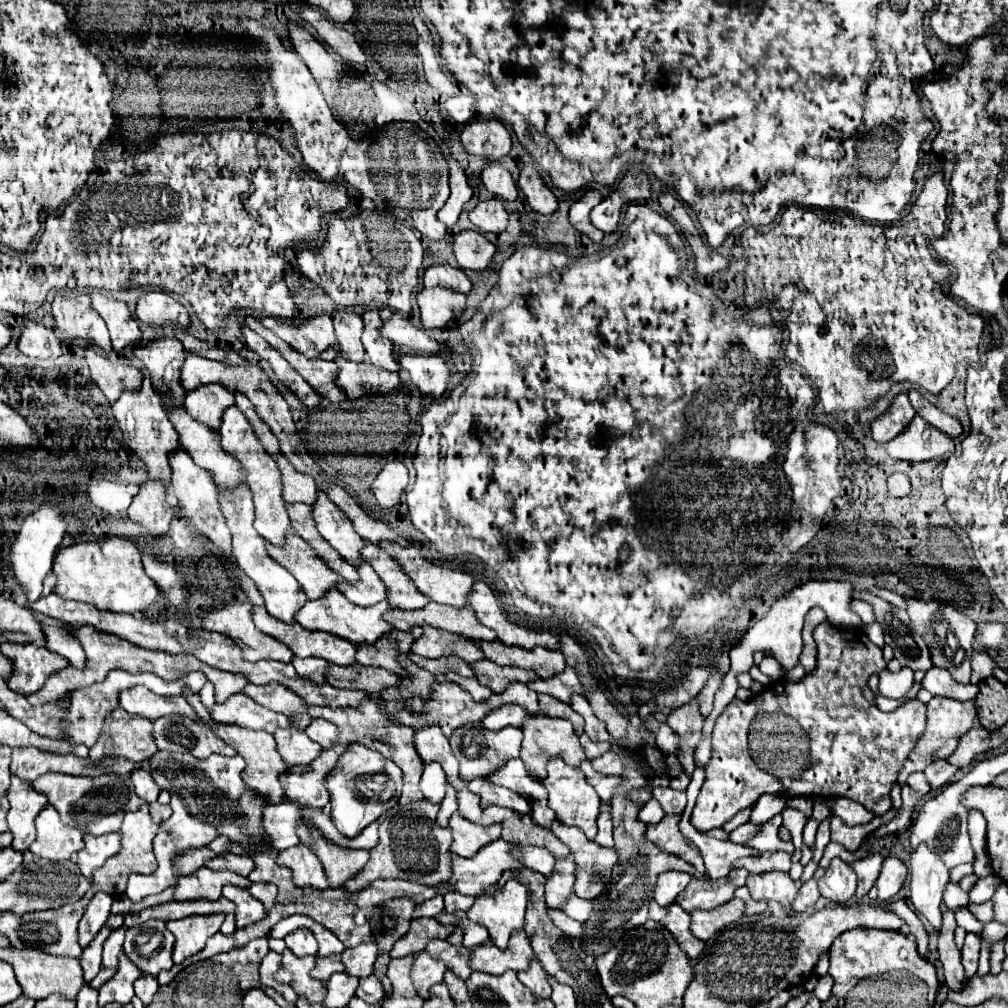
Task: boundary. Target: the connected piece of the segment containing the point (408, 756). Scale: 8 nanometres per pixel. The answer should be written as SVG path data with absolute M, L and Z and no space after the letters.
M366 699L366 703L354 711L350 711L350 707L346 707L346 709L310 707L308 713L312 717L322 717L322 719L336 723L340 727L340 733L342 733L342 743L358 741L358 743L368 745L370 749L380 751L384 757L394 759L396 765L404 773L404 791L418 791L418 781L422 775L422 763L418 763L418 755L414 755L414 747L410 747L410 739L414 735L410 727L394 725L394 723L390 723L390 719L386 719L386 715L378 715L378 709L374 707L374 703L370 703L370 699Z

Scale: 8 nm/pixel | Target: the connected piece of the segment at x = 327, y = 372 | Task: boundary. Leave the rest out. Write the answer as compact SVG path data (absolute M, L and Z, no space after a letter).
M272 331L264 333L264 339L268 343L272 343L272 347L276 351L282 353L282 357L318 391L320 387L330 389L332 395L326 395L330 399L330 403L340 403L342 401L342 391L338 391L338 387L334 385L334 377L338 375L338 367L334 361L322 361L322 359L308 359L304 357L300 351L294 351L294 347L290 347L286 341L278 339Z

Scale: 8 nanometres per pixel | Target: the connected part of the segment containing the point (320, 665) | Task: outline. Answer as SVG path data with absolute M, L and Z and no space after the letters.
M294 657L292 665L298 671L298 675L302 675L306 679L314 679L314 683L326 683L326 673L328 673L326 661L318 659L318 657L308 657L308 659Z

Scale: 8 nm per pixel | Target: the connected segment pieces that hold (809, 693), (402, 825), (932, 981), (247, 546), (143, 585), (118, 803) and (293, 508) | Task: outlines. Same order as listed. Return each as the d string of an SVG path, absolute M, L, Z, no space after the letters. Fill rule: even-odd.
M820 623L814 629L818 647L816 669L798 683L770 683L750 701L734 699L718 717L712 735L712 761L706 765L706 781L700 789L690 823L698 831L722 827L738 811L752 807L760 795L788 795L810 799L848 797L862 803L874 815L884 815L890 807L890 791L896 783L898 771L904 767L906 755L916 747L926 729L926 705L918 699L908 699L892 713L884 713L862 695L870 675L886 669L882 649L874 645L862 629L840 629L830 623ZM798 723L806 735L806 747L800 745Z
M420 801L414 805L394 807L386 811L386 815L382 817L384 821L380 825L380 841L370 851L366 867L354 879L350 879L350 883L344 885L346 893L358 893L376 879L406 879L424 885L438 885L448 881L452 875L452 831L440 829L436 825L436 813L438 805L430 801Z
M856 927L846 931L844 935L838 935L838 939L834 939L830 951L830 975L834 977L834 989L832 995L836 995L840 999L840 1005L844 1003L846 993L862 979L862 977L870 977L870 975L884 975L886 971L894 971L894 969L904 969L910 971L914 975L918 975L918 979L922 979L926 985L936 985L936 996L938 993L938 979L936 979L936 969L932 963L928 963L926 959L922 959L916 951L916 943L910 941L906 935L898 933L898 931L884 931L884 929L864 929L864 927Z
M236 487L234 491L220 491L220 493L222 493L222 513L226 515L226 525L232 531L232 553L236 557L238 567L256 583L258 591L264 597L268 613L272 617L292 625L298 609L302 607L302 603L306 603L306 593L302 591L298 581L280 563L270 559L270 555L266 553L264 539L256 533L256 529L252 525L254 523L254 503L252 503L250 489Z
M106 535L98 541L58 547L54 553L52 573L56 575L56 595L62 599L92 603L100 611L142 615L158 595L158 587L154 587L154 581L150 581L150 577L142 571L136 543L118 535Z
M42 775L42 779L36 779L34 789L48 797L48 803L60 813L62 821L70 827L76 827L84 833L102 835L106 831L118 831L122 825L122 819L128 811L136 811L144 801L138 799L134 793L134 785L130 783L128 775L116 775L116 777L72 777L72 775Z
M294 503L294 505L288 505L288 515L290 515L294 531L302 539L306 539L310 543L310 547L314 547L316 555L322 555L322 559L326 559L326 563L330 563L330 567L334 567L334 571L338 571L346 581L350 581L350 583L360 581L358 571L350 563L346 563L338 555L338 551L334 551L334 547L330 547L330 543L326 543L326 539L318 533L316 523L312 519L312 507L306 507L302 503Z

